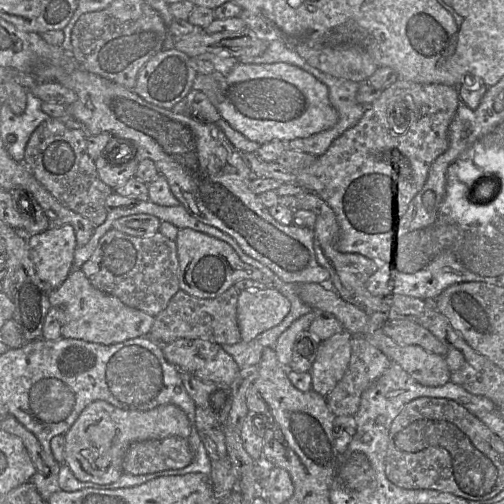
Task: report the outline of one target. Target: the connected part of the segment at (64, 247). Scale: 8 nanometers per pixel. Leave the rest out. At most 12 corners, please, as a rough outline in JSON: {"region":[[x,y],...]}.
{"region":[[73,227],[28,236],[37,276],[51,289],[74,268]]}

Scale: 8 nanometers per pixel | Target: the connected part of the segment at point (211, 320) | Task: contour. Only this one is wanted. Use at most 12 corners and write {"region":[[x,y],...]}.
{"region":[[179,290],[154,317],[148,337],[160,345],[202,339],[241,341],[240,290],[215,298]]}

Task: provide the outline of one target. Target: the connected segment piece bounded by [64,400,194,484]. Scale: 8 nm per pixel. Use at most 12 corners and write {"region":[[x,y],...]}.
{"region":[[97,400],[64,434],[66,464],[111,484],[132,443],[187,438],[178,406],[122,410]]}

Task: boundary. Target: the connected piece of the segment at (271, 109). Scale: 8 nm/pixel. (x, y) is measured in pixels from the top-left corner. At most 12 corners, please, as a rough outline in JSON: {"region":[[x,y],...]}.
{"region":[[288,63],[197,74],[234,130],[260,145],[338,121],[326,85]]}

